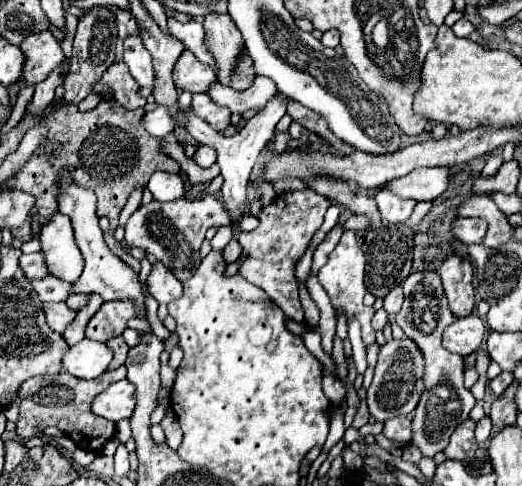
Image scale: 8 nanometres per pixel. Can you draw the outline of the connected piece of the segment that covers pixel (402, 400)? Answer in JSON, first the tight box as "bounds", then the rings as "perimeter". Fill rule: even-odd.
{"bounds":[366,337,424,421],"perimeter":[[[408,337],[392,339],[386,345],[382,345],[374,369],[374,379],[366,395],[370,415],[376,421],[386,421],[396,415],[408,415],[416,409],[422,391],[424,391],[424,355],[420,347]]]}

